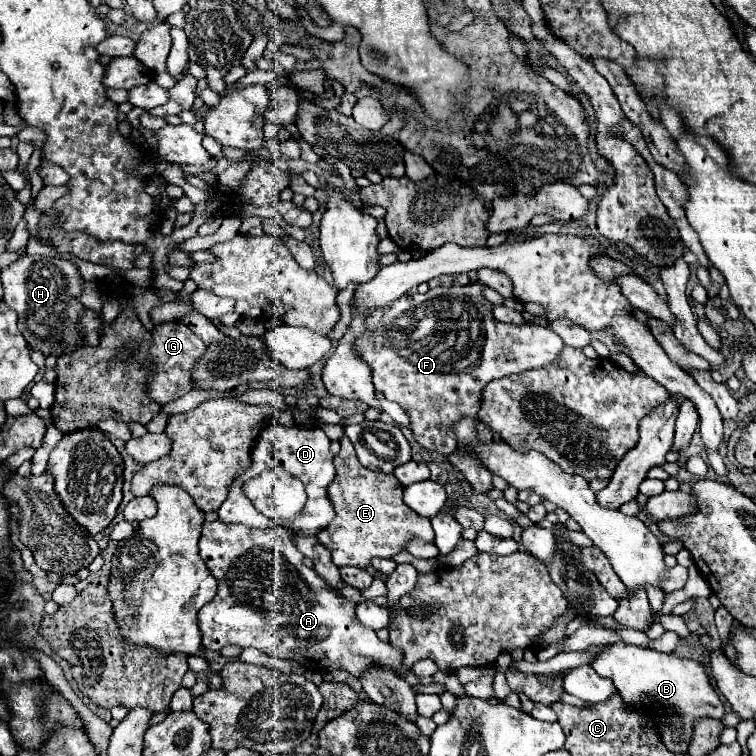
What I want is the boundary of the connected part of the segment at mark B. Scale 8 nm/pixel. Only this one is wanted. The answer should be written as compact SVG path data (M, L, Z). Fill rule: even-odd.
M613 644L613 646L599 646L601 654L595 656L591 662L593 670L605 678L615 682L615 688L621 694L621 700L627 706L635 706L643 710L659 710L659 714L669 714L671 724L657 726L661 742L673 754L687 754L695 720L699 718L717 718L723 716L723 704L717 692L711 688L709 678L703 666L689 658L677 658L673 654L661 654L653 650L643 650L633 644Z

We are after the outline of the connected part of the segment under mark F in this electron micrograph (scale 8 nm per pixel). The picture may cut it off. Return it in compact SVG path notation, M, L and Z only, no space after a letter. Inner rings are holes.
M471 282L467 286L439 286L427 294L405 294L395 300L391 306L369 308L365 316L365 336L359 336L353 342L355 354L369 364L373 374L373 384L377 392L383 392L387 400L397 402L409 416L409 428L417 444L429 452L453 454L457 448L457 438L451 432L453 424L461 416L477 416L481 406L481 388L489 380L525 372L529 368L551 366L557 362L557 356L563 348L561 338L541 326L533 324L503 324L493 316L493 304L481 294L483 284Z

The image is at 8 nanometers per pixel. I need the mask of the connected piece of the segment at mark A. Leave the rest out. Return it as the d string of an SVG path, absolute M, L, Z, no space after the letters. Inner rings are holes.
M221 520L205 522L199 538L199 552L217 580L217 596L199 610L199 626L205 648L219 652L229 644L239 648L253 646L279 660L295 660L311 670L345 670L355 678L361 678L371 666L381 666L401 676L409 686L419 686L419 678L413 670L403 666L401 650L393 648L389 642L381 642L371 628L365 628L357 620L357 604L349 598L337 596L337 592L329 592L329 584L325 584L315 570L303 566L303 554L295 548L287 528L273 526L255 530L245 524L225 524Z

